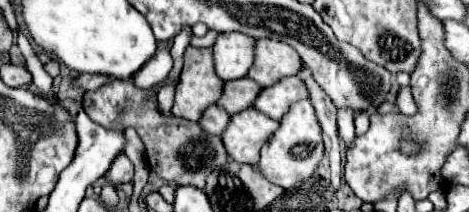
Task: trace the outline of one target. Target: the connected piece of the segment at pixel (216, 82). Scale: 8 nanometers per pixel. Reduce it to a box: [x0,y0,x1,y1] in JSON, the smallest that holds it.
[173,48,223,122]

